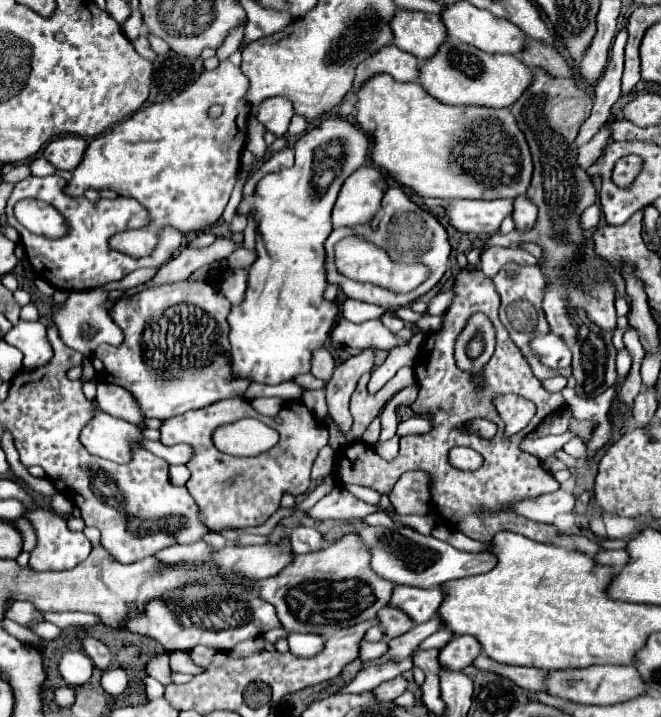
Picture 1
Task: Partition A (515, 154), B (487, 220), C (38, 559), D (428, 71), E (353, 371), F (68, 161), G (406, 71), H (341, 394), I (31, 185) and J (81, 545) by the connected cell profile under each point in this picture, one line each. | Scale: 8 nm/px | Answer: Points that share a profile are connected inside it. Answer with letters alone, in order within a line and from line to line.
A
B
C J
D
E H
F
G
I

